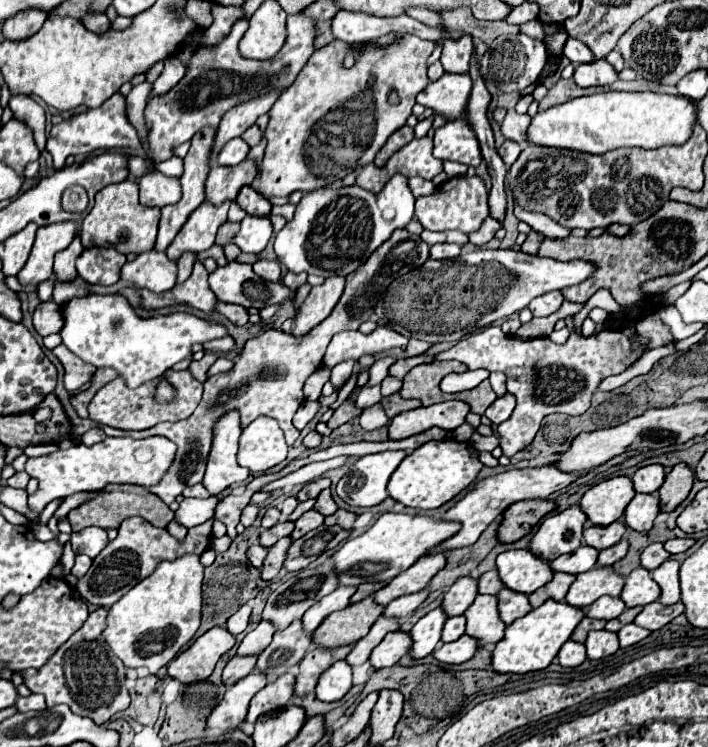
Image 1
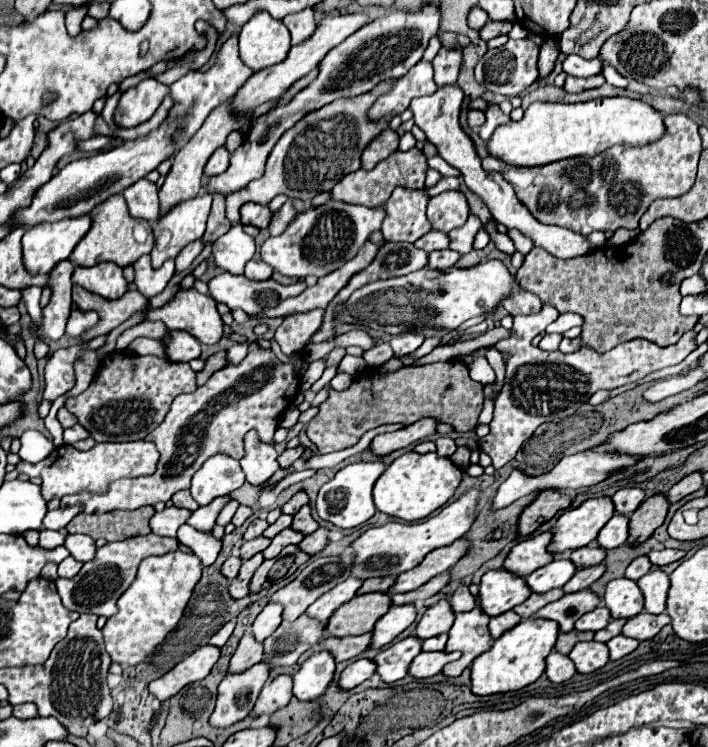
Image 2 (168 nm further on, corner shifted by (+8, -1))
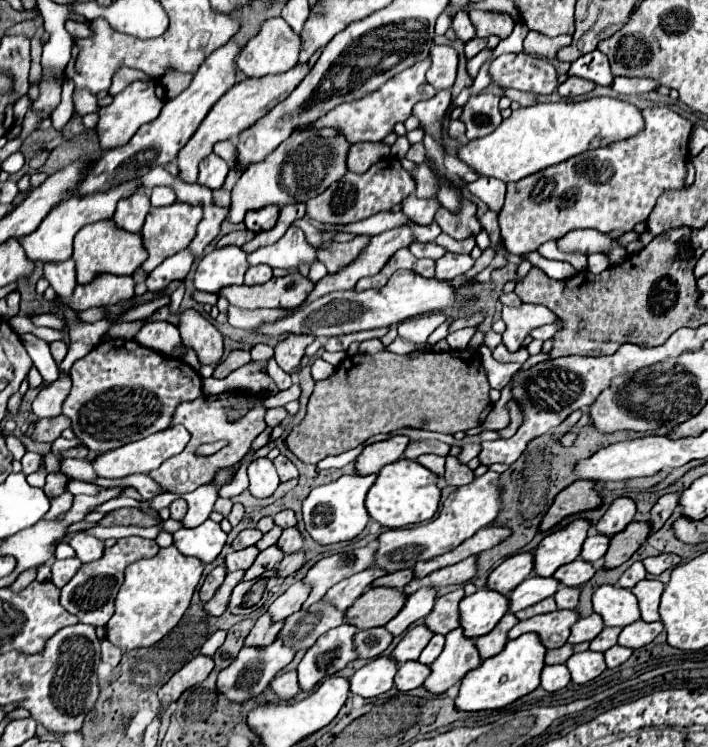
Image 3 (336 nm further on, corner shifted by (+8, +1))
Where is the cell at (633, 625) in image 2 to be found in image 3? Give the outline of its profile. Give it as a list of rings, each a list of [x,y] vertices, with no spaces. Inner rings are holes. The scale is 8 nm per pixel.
[[[634,621],[634,625],[628,625],[622,629],[618,643],[630,649],[638,649],[648,645],[650,641],[654,641],[656,635],[660,635],[664,629],[664,625],[660,621],[654,623],[646,623],[646,621]]]

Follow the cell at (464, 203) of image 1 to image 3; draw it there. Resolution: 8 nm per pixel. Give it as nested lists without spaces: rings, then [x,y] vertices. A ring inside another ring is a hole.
[[[410,195],[402,201],[402,213],[420,225],[428,225],[434,221],[439,206],[437,199],[416,199],[416,195]]]

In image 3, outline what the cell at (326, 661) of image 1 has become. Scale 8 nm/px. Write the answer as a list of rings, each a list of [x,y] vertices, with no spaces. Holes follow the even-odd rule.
[[[384,627],[358,631],[354,635],[354,649],[356,649],[356,655],[362,659],[374,659],[382,655],[390,643],[392,643],[392,635]]]

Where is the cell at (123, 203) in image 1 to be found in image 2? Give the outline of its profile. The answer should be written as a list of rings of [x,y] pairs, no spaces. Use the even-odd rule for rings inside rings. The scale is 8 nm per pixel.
[[[112,195],[112,199],[106,199],[104,203],[100,203],[100,207],[96,207],[92,211],[92,219],[94,221],[92,221],[90,231],[82,237],[82,241],[76,245],[76,249],[70,255],[70,259],[76,267],[94,267],[102,261],[112,261],[124,269],[124,267],[132,265],[136,259],[140,259],[142,255],[152,251],[154,235],[152,235],[150,223],[132,219],[128,215],[128,207],[124,207],[122,195]],[[136,227],[144,227],[144,231],[146,231],[146,237],[142,241],[136,239]]]

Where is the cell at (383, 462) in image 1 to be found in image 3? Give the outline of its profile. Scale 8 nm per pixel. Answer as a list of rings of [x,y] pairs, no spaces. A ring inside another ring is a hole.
[[[352,473],[352,475],[342,475],[340,479],[336,479],[332,483],[312,489],[312,493],[306,497],[306,501],[302,505],[304,523],[306,523],[308,533],[322,545],[350,541],[358,533],[362,533],[362,529],[366,527],[366,523],[370,519],[364,499],[366,499],[366,493],[374,481],[376,481],[376,475]]]

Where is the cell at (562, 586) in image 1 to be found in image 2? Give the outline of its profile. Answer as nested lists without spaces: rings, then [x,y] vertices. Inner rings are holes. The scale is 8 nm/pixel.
[[[560,589],[560,591],[548,591],[548,593],[544,593],[544,595],[530,595],[524,603],[520,603],[514,611],[522,617],[522,619],[528,619],[528,617],[532,617],[538,609],[542,609],[544,605],[548,605],[548,603],[552,603],[552,601],[558,601],[560,597],[564,595],[564,591]]]

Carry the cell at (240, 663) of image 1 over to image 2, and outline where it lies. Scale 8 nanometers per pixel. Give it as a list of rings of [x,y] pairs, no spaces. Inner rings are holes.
[[[246,629],[246,633],[244,633],[244,637],[242,637],[238,649],[236,649],[236,653],[234,653],[232,659],[230,659],[228,671],[230,671],[230,673],[246,671],[248,667],[260,663],[262,657],[264,657],[264,645],[254,639],[254,635],[252,635],[250,629]]]

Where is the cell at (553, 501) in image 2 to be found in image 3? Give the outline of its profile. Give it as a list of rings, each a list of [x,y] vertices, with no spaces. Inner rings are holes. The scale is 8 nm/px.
[[[574,481],[572,485],[568,485],[568,489],[562,489],[556,495],[552,507],[548,509],[548,513],[544,515],[544,519],[540,523],[540,531],[552,529],[566,515],[574,515],[574,513],[580,513],[586,509],[594,509],[600,503],[602,503],[602,499],[596,493],[592,481]]]

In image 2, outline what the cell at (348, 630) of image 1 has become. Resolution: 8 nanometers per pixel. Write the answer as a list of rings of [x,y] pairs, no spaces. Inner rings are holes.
[[[366,593],[356,595],[352,601],[338,607],[328,621],[326,633],[332,637],[364,635],[370,633],[376,621],[390,609],[392,599],[388,593]]]

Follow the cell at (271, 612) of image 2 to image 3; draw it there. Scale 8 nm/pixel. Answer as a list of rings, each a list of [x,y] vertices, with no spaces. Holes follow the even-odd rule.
[[[300,581],[294,583],[294,585],[290,585],[290,587],[268,607],[268,611],[272,613],[272,621],[284,621],[288,615],[300,611],[304,599],[308,597],[308,589],[310,589],[310,587],[306,587],[306,585],[300,583]]]

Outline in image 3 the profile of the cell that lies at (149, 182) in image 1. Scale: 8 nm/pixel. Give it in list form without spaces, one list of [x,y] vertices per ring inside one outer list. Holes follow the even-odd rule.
[[[140,185],[130,197],[118,201],[114,221],[116,221],[116,225],[120,225],[126,231],[140,231],[150,207],[152,207],[150,197],[148,197],[146,189]]]

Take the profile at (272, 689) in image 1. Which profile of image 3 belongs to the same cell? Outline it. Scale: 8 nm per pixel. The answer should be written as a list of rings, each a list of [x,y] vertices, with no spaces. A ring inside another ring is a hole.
[[[288,671],[288,673],[282,673],[282,675],[276,675],[270,683],[270,689],[276,693],[278,699],[294,699],[298,693],[300,693],[300,687],[298,687],[298,681],[296,681],[296,671]]]

